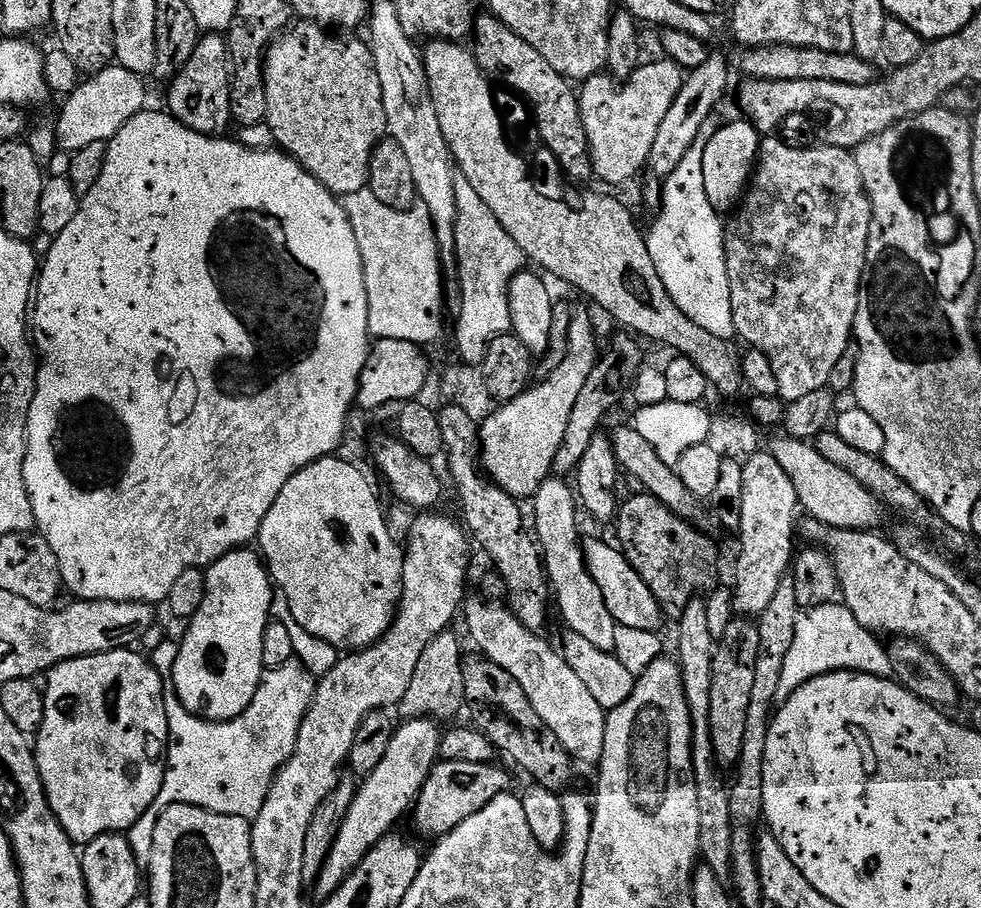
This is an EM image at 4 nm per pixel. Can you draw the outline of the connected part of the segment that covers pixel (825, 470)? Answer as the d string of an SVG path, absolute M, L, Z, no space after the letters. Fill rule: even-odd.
M783 438L776 440L770 448L770 454L786 470L790 482L794 482L796 499L799 507L804 508L809 517L818 522L822 522L831 528L849 528L855 532L867 532L879 529L879 524L883 522L886 509L881 504L880 499L864 486L859 485L850 474L843 470L838 470L838 466L833 466L831 462L826 462L822 454L811 443L803 440Z

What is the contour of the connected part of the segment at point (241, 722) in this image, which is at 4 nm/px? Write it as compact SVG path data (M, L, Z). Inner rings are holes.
M174 639L160 643L153 652L150 652L151 662L164 680L163 705L166 706L168 723L168 751L164 781L158 798L149 806L146 814L142 814L142 818L138 818L138 822L134 822L134 826L126 833L136 860L142 866L147 866L150 862L150 854L154 846L154 826L165 808L169 808L172 804L193 804L223 816L237 816L246 818L250 822L255 820L270 794L270 788L276 780L276 775L280 773L280 768L294 754L300 727L316 693L317 681L304 669L304 665L299 660L293 658L290 662L286 662L286 666L269 668L265 671L264 678L254 694L254 702L250 702L248 709L238 718L223 722L204 720L200 716L190 714L190 710L182 706L177 688L172 681L173 666L177 661L179 649L180 645Z

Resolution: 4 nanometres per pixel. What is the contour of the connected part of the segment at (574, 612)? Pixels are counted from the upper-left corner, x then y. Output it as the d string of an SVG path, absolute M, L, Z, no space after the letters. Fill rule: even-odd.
M549 478L545 480L544 485L541 486L539 492L537 492L534 497L534 503L536 503L536 528L534 524L534 536L542 549L542 559L548 574L548 582L551 591L554 593L555 607L556 604L560 607L560 616L566 623L568 623L567 627L571 629L571 631L582 634L582 638L586 638L586 642L591 642L594 646L598 646L598 650L614 653L614 634L616 633L618 625L615 618L610 614L610 610L606 610L606 602L602 599L602 590L598 590L598 586L594 582L594 578L588 569L588 564L584 560L584 545L582 543L582 535L580 536L580 524L576 521L576 512L578 513L578 500L574 495L573 489L570 487L569 481L564 478Z

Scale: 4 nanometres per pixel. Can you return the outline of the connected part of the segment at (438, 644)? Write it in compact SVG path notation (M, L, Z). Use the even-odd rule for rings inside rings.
M455 631L443 632L426 650L422 650L422 658L418 662L418 670L414 670L414 678L400 699L398 712L409 720L431 718L436 722L448 720L460 712L460 707L465 707L464 699L464 665L466 656L460 653L460 640L455 636Z

